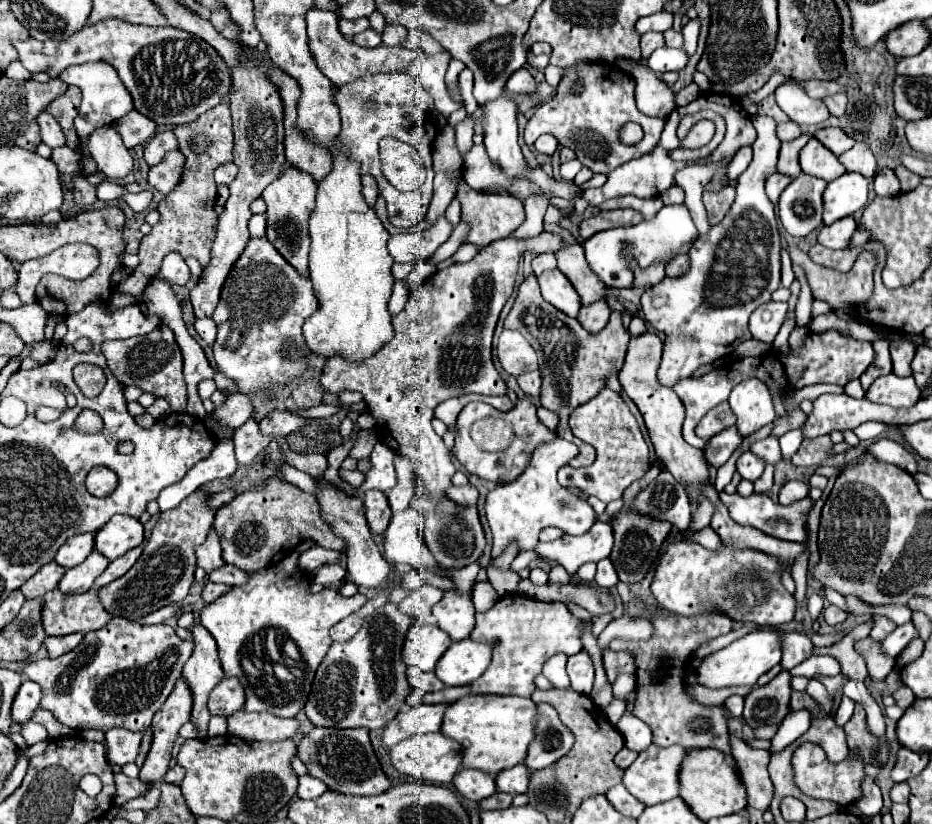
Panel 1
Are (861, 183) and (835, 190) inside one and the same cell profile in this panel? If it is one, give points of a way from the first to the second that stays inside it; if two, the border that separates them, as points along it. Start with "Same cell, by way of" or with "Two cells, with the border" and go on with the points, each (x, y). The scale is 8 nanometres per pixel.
Same cell, by way of (848, 190)

